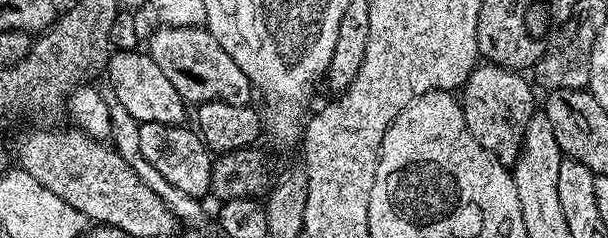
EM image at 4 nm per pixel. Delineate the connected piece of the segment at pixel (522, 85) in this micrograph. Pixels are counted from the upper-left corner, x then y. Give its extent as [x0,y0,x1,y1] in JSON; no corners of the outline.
[461,63,537,165]

